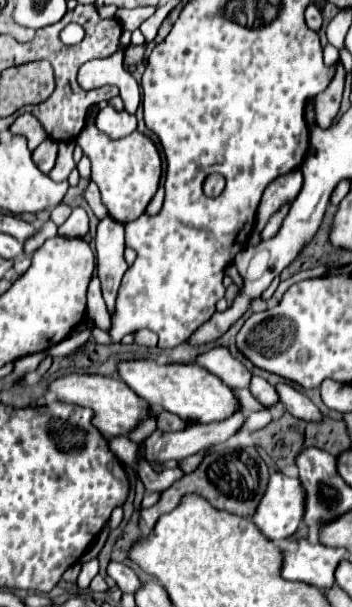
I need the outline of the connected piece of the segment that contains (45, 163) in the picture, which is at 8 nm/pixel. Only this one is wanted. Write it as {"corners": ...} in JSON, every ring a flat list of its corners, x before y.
{"corners":[[47,138,43,144,39,144,33,150,33,162,43,174,49,174,53,170,55,160,57,160,57,150,59,150,59,146,51,138]]}

